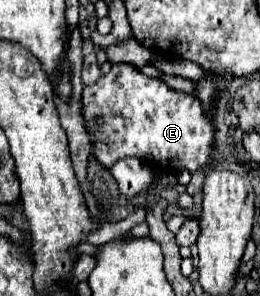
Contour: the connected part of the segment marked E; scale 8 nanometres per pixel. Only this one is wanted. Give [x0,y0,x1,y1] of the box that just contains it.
[82,64,216,172]

